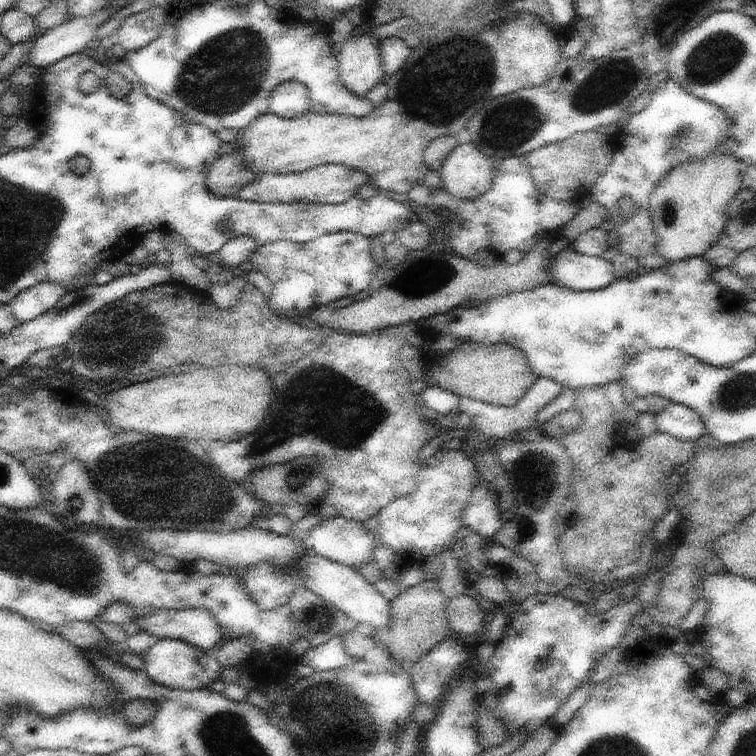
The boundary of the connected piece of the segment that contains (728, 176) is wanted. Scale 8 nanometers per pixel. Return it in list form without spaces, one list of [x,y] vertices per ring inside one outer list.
[[[726,151],[714,152],[702,160],[690,158],[688,162],[680,162],[678,166],[674,166],[650,197],[652,222],[654,223],[654,232],[656,232],[656,240],[658,240],[656,253],[673,263],[695,256],[703,257],[714,244],[724,242],[728,206],[742,188],[743,173],[740,170],[739,160],[734,154]]]

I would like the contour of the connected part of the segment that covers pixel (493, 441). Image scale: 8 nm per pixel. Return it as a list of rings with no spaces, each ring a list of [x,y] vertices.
[[[540,377],[534,386],[528,390],[528,394],[518,401],[518,404],[508,407],[506,405],[498,406],[472,398],[468,396],[458,396],[460,402],[458,404],[459,411],[467,413],[471,418],[471,425],[467,429],[468,434],[464,436],[462,441],[462,449],[468,454],[468,458],[474,458],[480,452],[486,452],[488,448],[496,446],[500,440],[516,441],[516,436],[520,432],[526,432],[530,428],[534,428],[538,414],[550,404],[555,398],[558,398],[565,389],[562,384],[554,382],[548,377]]]

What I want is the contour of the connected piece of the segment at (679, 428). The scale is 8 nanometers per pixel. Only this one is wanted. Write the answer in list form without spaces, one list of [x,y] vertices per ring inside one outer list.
[[[672,401],[656,415],[658,431],[682,440],[695,441],[707,432],[700,414],[688,405]]]

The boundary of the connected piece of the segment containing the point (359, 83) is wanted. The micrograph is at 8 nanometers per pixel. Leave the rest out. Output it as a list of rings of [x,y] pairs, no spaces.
[[[368,32],[346,39],[338,54],[338,72],[342,84],[352,94],[366,99],[366,94],[386,77],[380,56],[380,40]]]

